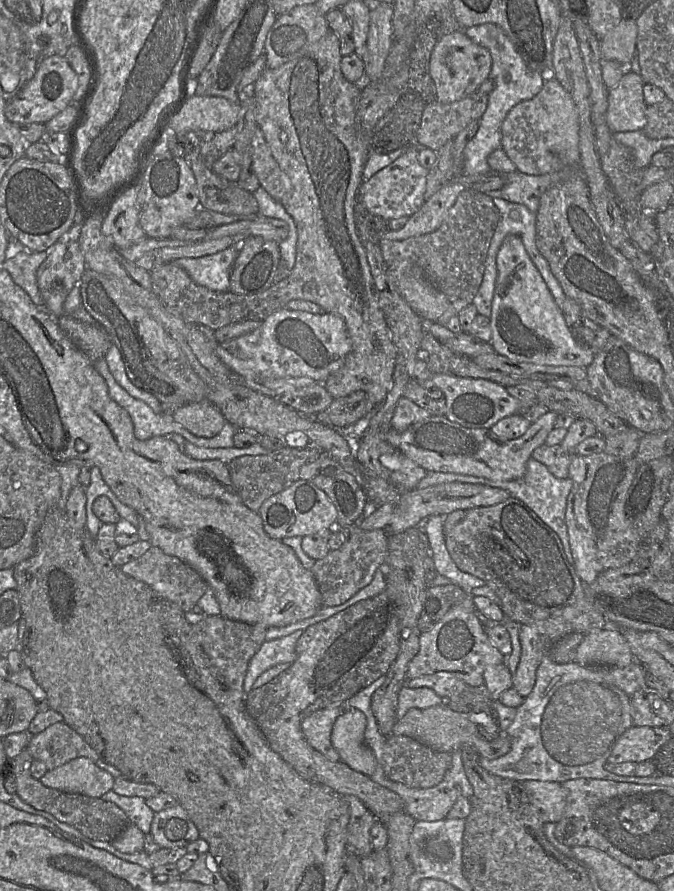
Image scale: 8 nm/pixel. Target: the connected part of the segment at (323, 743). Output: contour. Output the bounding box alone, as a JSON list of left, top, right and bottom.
[301,706,344,761]

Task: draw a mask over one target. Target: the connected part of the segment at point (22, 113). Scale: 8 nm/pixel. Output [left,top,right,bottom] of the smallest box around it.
[5,57,77,125]

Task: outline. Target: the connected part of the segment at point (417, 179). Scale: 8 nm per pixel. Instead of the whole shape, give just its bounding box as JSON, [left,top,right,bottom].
[358,144,428,220]

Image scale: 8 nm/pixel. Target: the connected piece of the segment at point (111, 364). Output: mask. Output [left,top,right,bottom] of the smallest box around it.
[105,344,164,414]

